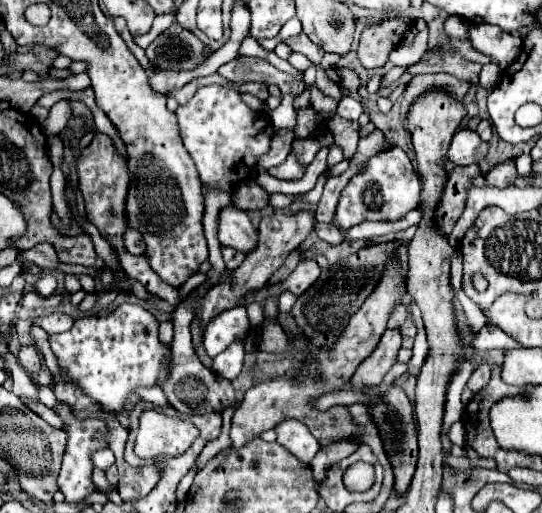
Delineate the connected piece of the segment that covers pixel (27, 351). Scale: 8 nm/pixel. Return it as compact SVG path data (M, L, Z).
M25 345L20 348L18 360L23 368L35 372L41 368L41 359L34 345Z

